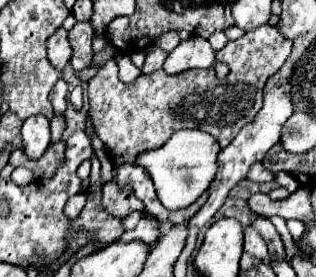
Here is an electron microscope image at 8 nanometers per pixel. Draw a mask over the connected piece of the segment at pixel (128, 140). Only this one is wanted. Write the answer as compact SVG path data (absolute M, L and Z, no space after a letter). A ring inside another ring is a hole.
M266 23L254 33L228 41L220 51L216 51L216 61L224 61L230 67L230 73L224 79L216 77L214 67L188 69L175 75L168 75L159 69L151 75L141 75L134 83L126 85L118 79L116 61L110 59L88 81L88 115L96 135L110 149L112 161L118 165L134 163L138 153L164 145L178 129L202 129L226 147L262 109L262 87L266 79L280 69L290 51L292 41L282 37L278 27Z

